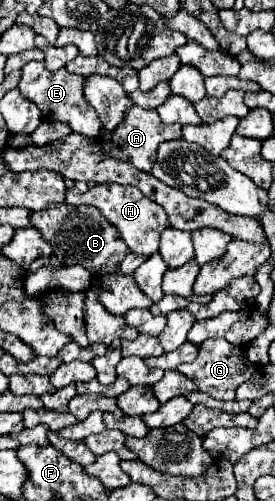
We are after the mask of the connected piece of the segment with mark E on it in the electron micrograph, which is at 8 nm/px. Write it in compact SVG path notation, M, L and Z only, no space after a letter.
M29 62L23 68L23 78L19 82L19 90L23 92L23 96L31 98L31 102L37 104L37 108L43 112L43 116L47 120L67 122L73 128L73 132L89 136L89 138L99 136L101 122L99 122L99 116L95 114L93 106L89 106L89 102L83 96L83 78L67 72L65 68L57 70L57 72L49 72L45 68L45 62Z

